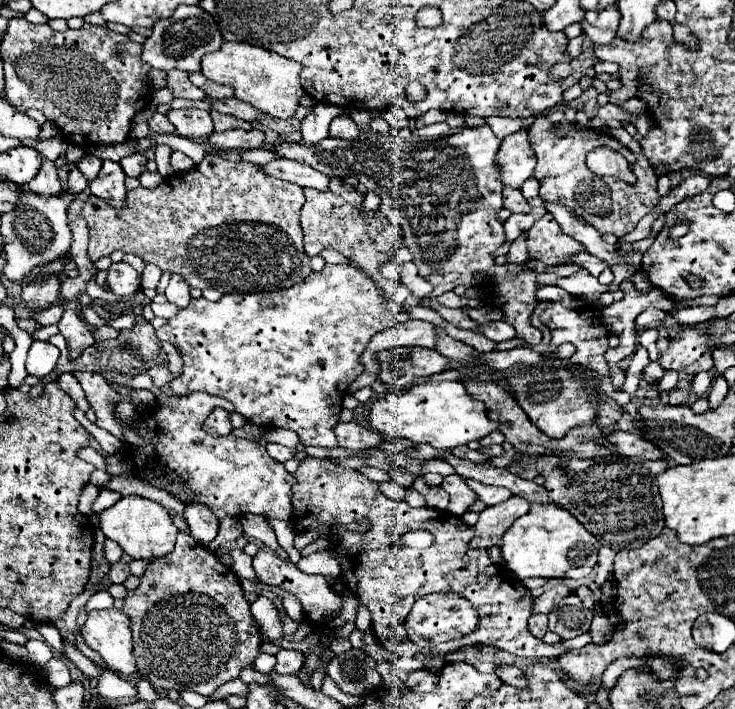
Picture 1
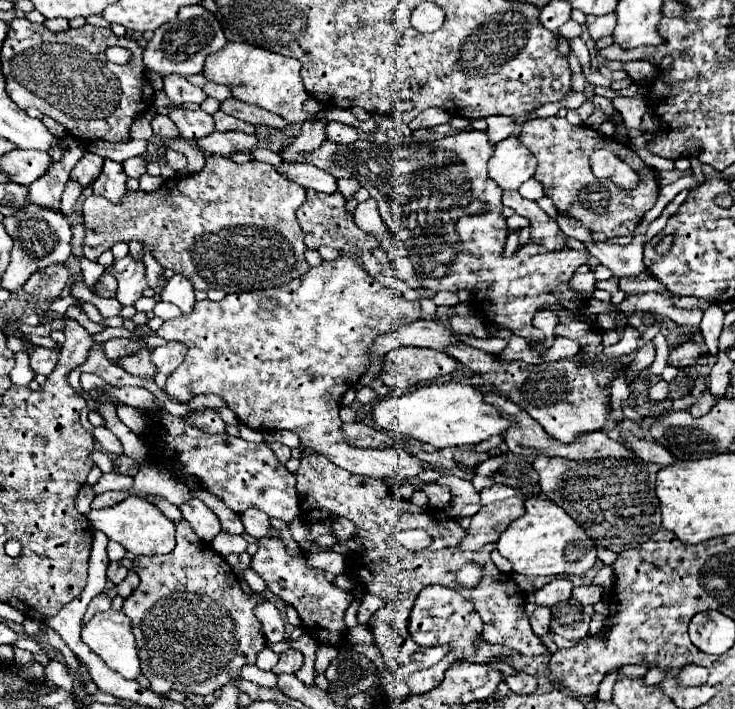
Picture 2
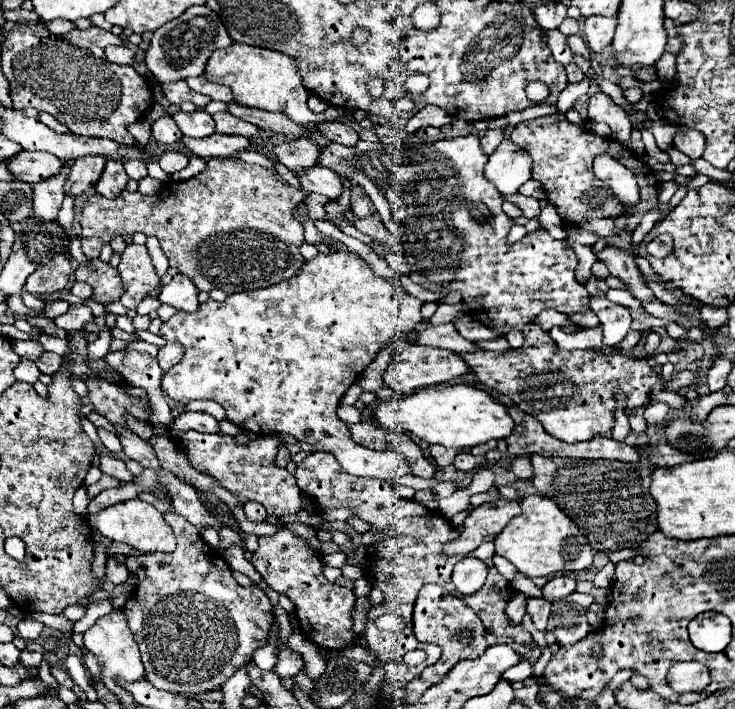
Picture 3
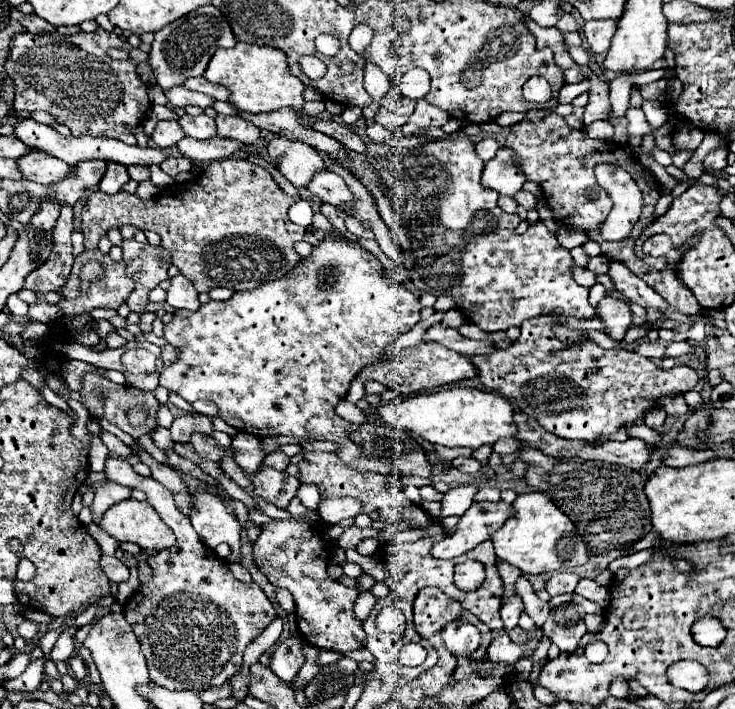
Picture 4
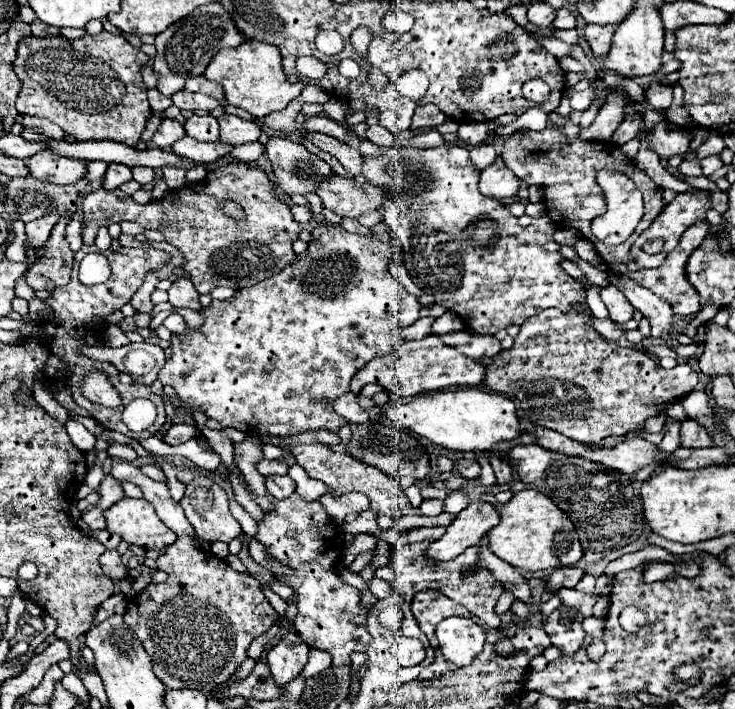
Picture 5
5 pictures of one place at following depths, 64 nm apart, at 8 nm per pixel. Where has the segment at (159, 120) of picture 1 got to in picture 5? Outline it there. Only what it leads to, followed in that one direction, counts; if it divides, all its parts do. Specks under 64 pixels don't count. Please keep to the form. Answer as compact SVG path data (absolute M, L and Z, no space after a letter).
M162 120L162 124L158 126L158 130L154 132L152 136L152 142L162 148L162 150L168 150L176 140L184 138L186 136L186 130L182 124L178 124L176 120Z

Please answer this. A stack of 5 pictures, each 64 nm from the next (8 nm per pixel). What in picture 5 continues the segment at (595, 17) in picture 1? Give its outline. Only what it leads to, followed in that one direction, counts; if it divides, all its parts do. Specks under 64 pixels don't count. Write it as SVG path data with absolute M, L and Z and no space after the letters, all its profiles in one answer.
M586 24L586 40L596 58L604 58L612 46L614 28L600 28L598 24Z

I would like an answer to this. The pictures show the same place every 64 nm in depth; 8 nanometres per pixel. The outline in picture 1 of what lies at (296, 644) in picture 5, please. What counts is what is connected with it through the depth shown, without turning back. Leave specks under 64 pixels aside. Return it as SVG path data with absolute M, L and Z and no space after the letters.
M280 650L276 654L276 660L278 662L276 662L274 670L278 674L296 674L304 664L304 654L298 650Z

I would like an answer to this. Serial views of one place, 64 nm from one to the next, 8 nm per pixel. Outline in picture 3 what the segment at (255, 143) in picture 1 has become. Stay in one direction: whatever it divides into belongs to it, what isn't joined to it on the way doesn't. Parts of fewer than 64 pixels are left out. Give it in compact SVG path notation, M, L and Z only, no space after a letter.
M212 134L208 138L182 138L182 146L188 154L210 160L210 158L230 158L236 152L246 150L250 146L250 140L242 136L238 138L238 136Z

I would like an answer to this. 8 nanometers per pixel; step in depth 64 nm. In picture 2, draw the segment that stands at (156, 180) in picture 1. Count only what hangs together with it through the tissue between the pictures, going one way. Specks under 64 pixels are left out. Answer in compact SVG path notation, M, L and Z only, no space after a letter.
M144 174L138 182L140 182L140 190L144 190L144 192L152 192L152 190L160 188L162 178L160 178L160 176L158 176L158 178L154 178L154 176L150 176L150 174Z

